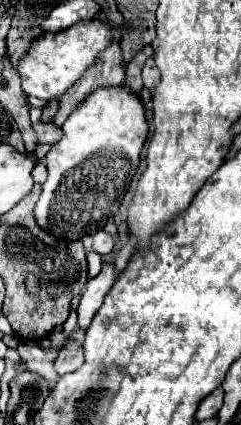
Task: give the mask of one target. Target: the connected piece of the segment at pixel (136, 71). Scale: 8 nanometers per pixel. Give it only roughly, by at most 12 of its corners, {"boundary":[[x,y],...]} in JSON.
{"boundary":[[146,46],[126,66],[124,86],[134,94],[142,90],[140,70],[152,56]]}

